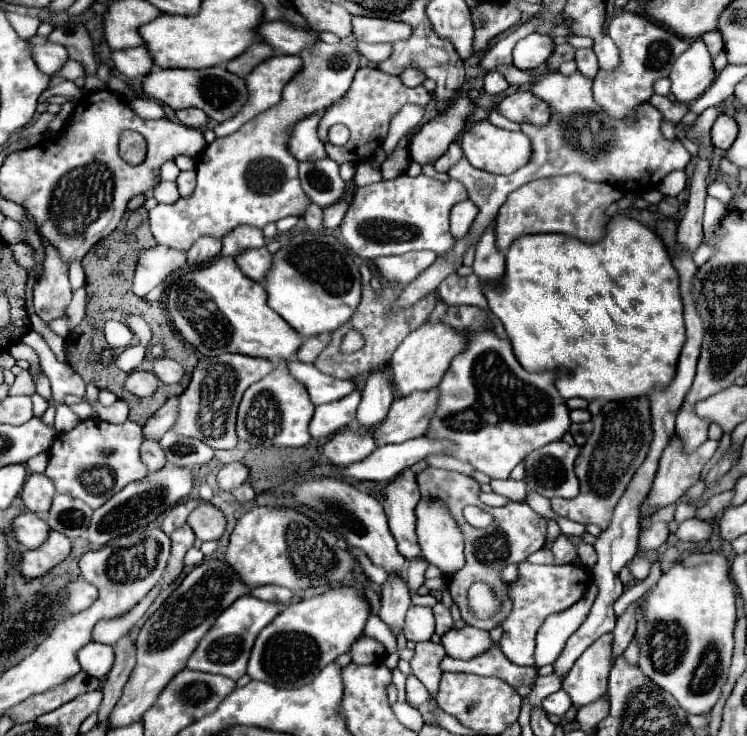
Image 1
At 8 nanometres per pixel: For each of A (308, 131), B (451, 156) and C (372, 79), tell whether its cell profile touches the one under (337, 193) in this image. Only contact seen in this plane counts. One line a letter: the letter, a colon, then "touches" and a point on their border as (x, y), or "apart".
A: touches (312, 160)
B: apart
C: touches (333, 160)

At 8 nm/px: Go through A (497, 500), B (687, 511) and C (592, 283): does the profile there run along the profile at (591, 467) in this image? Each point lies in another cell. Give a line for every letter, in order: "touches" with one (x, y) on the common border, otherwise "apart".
A: apart
B: apart
C: touches (625, 398)

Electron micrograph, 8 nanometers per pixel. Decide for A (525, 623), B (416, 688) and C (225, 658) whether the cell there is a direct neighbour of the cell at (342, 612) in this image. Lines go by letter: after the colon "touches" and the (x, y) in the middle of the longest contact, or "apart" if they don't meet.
A: apart
B: apart
C: touches (258, 634)

